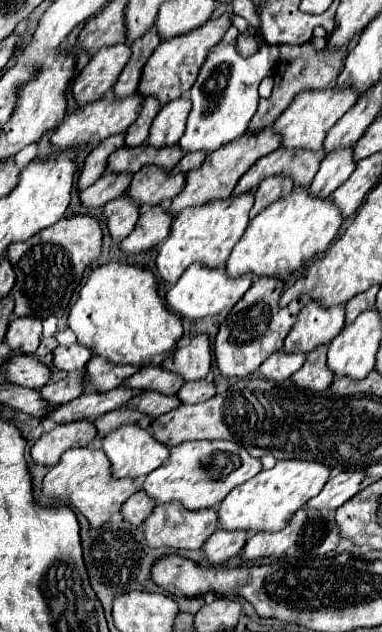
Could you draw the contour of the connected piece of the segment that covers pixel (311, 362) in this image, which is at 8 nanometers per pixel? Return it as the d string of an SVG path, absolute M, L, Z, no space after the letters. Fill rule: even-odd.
M326 344L318 346L306 356L306 362L302 364L302 368L294 372L290 378L294 386L310 392L322 392L330 386L334 374L328 372L328 366L326 366L326 348L328 348Z

